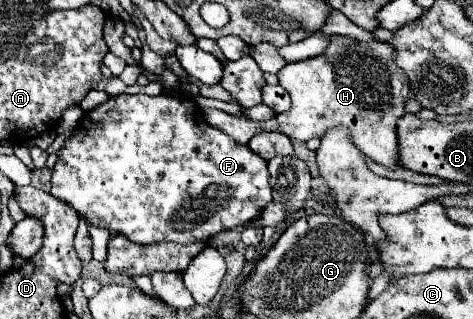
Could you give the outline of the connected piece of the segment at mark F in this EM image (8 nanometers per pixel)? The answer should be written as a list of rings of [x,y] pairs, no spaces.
[[[119,94],[85,112],[75,134],[59,152],[51,184],[55,198],[71,204],[91,224],[117,232],[107,248],[103,266],[125,276],[143,276],[157,270],[185,272],[189,262],[205,248],[207,238],[221,230],[243,226],[251,218],[251,222],[259,220],[259,210],[271,202],[273,194],[267,162],[261,156],[249,146],[233,144],[233,138],[221,130],[209,128],[189,96],[167,94]]]

